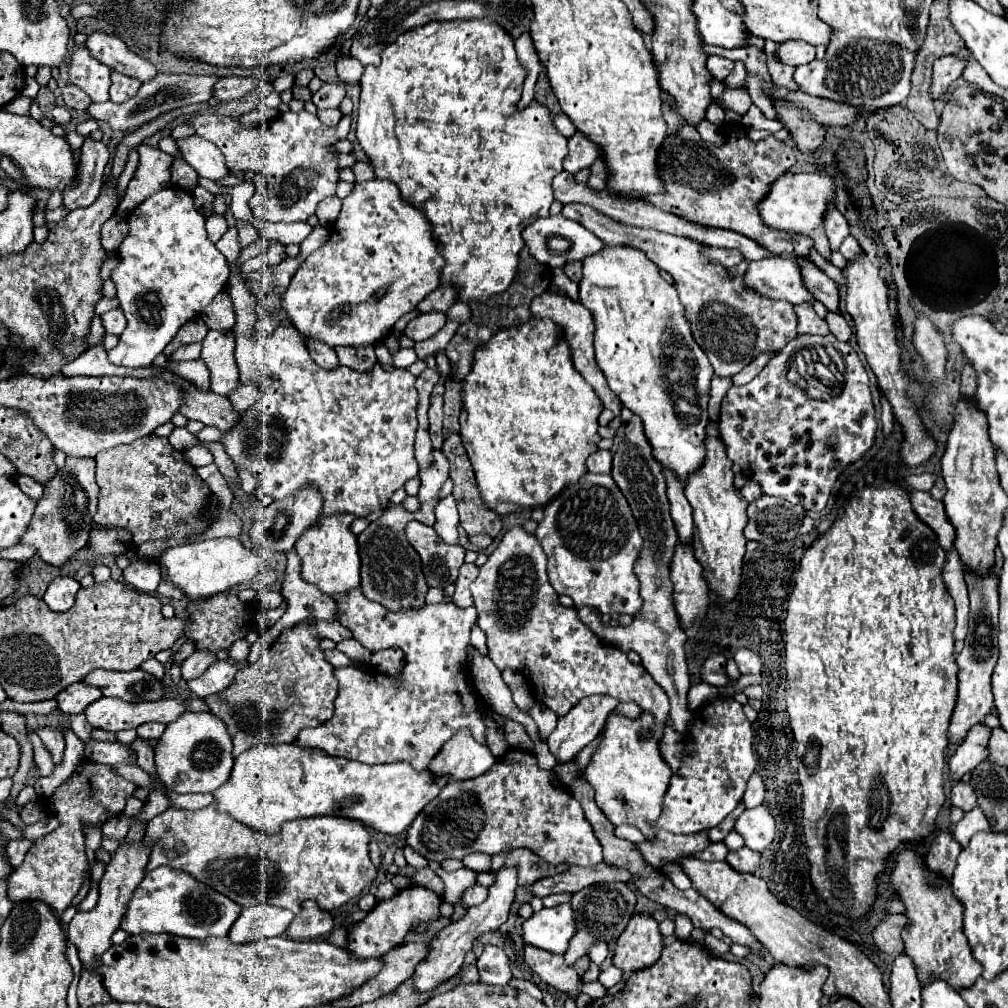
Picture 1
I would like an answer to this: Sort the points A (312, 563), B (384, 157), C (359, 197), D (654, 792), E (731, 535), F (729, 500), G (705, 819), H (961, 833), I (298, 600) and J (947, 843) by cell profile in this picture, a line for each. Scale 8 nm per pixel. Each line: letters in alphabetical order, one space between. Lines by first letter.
A
B
C
D
E F
G
H
I
J

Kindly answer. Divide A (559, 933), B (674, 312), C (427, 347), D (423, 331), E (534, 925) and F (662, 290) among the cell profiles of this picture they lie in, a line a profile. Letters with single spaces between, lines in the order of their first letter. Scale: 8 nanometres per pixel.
A E
B F
C
D

